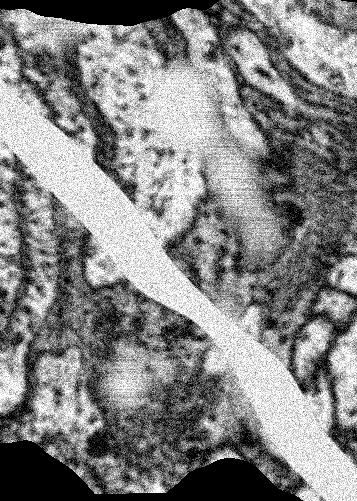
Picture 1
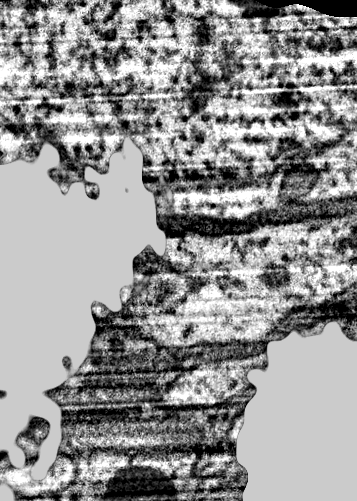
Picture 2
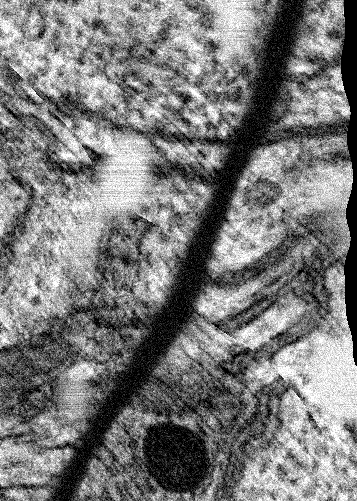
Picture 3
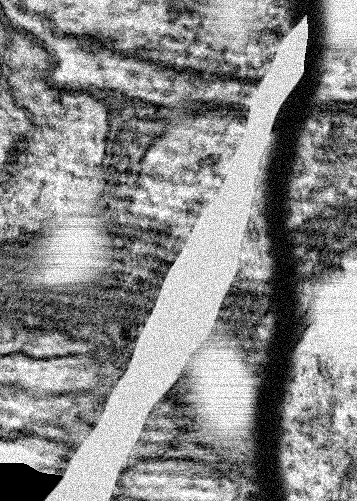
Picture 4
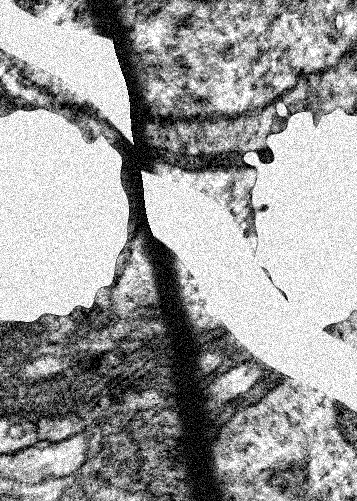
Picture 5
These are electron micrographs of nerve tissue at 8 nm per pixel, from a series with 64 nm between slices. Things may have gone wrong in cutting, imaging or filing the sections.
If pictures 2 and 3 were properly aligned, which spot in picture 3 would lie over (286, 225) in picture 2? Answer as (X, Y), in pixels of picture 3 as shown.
(270, 144)

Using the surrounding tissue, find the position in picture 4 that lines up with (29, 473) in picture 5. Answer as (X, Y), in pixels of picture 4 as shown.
(2, 384)

